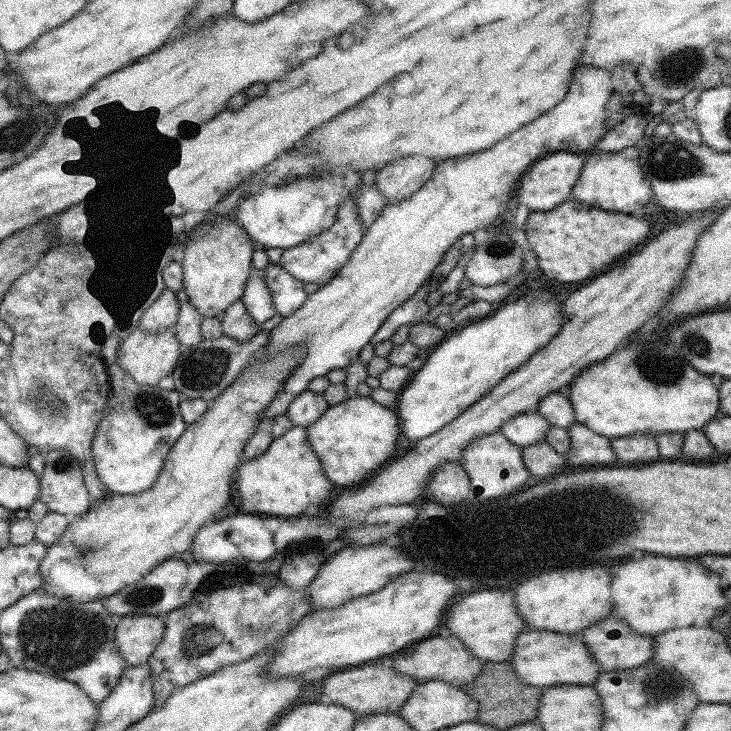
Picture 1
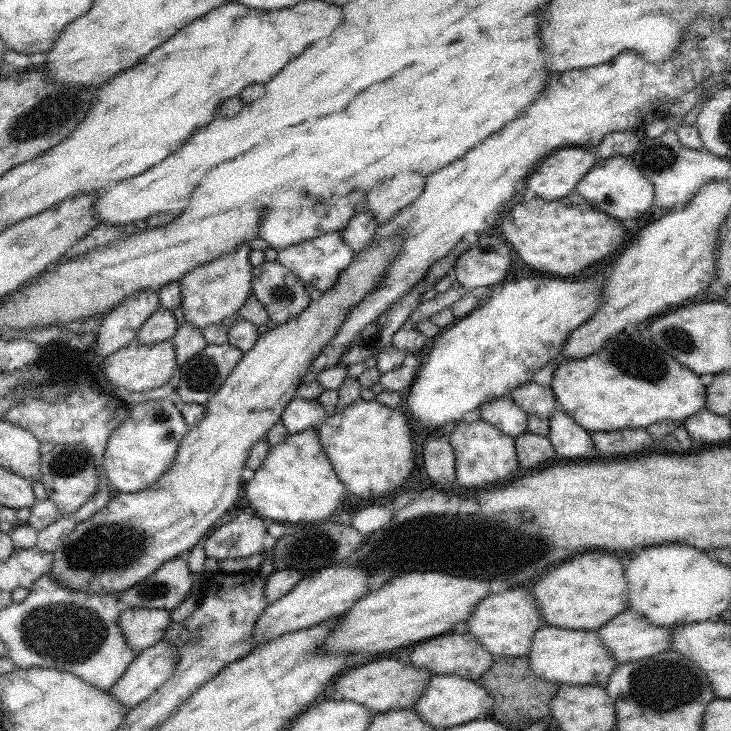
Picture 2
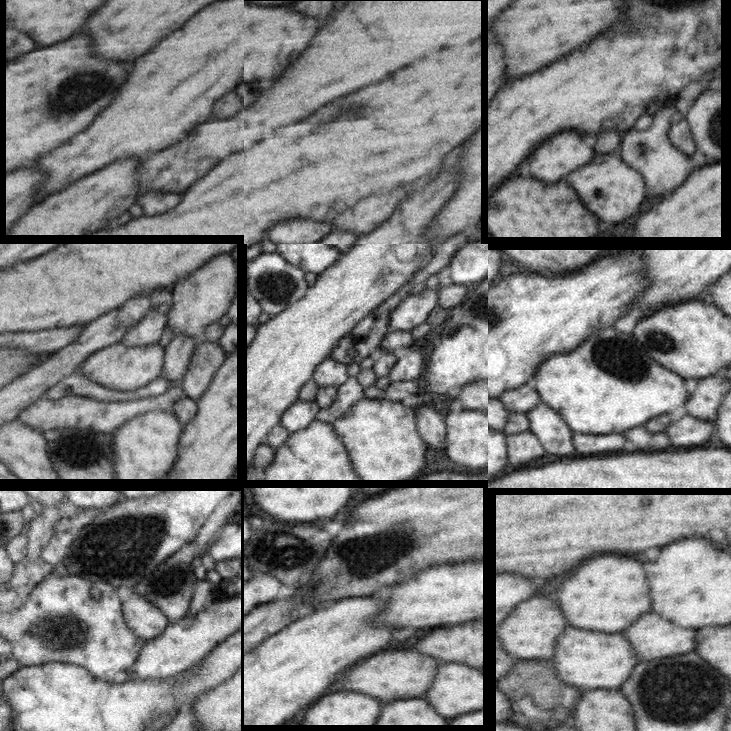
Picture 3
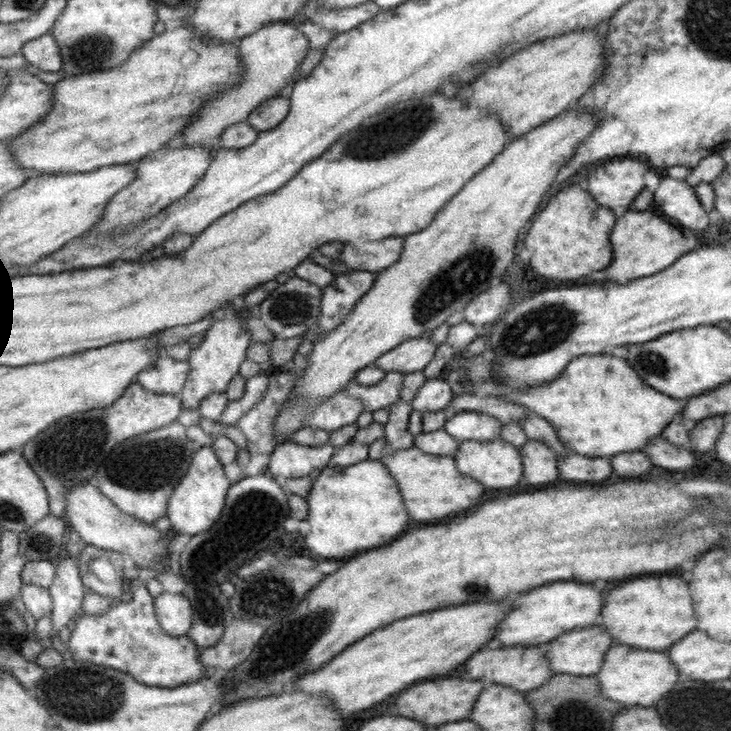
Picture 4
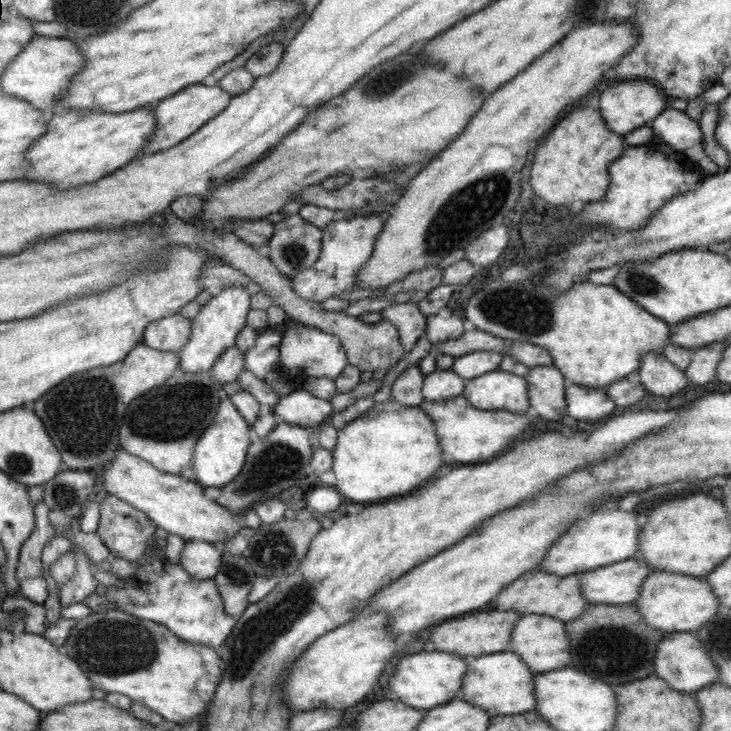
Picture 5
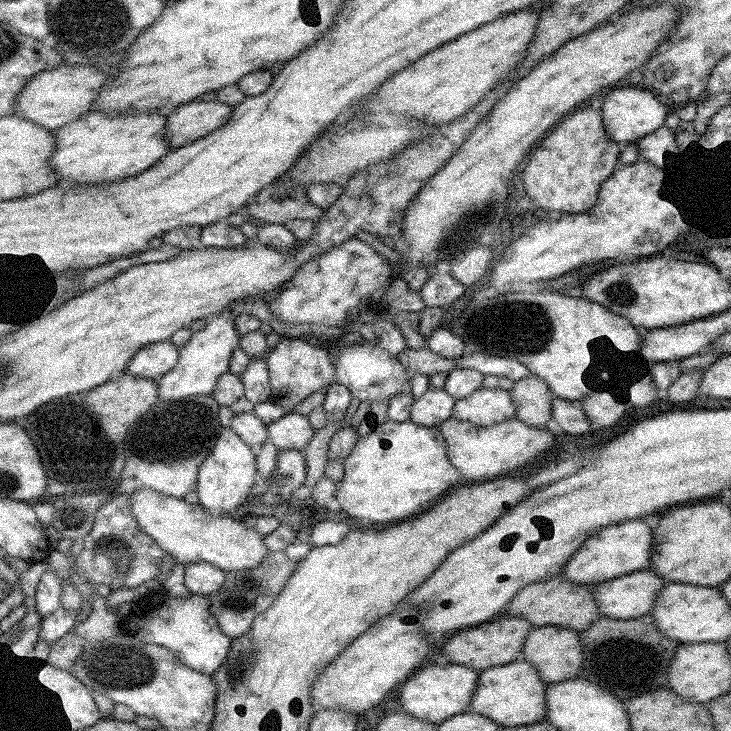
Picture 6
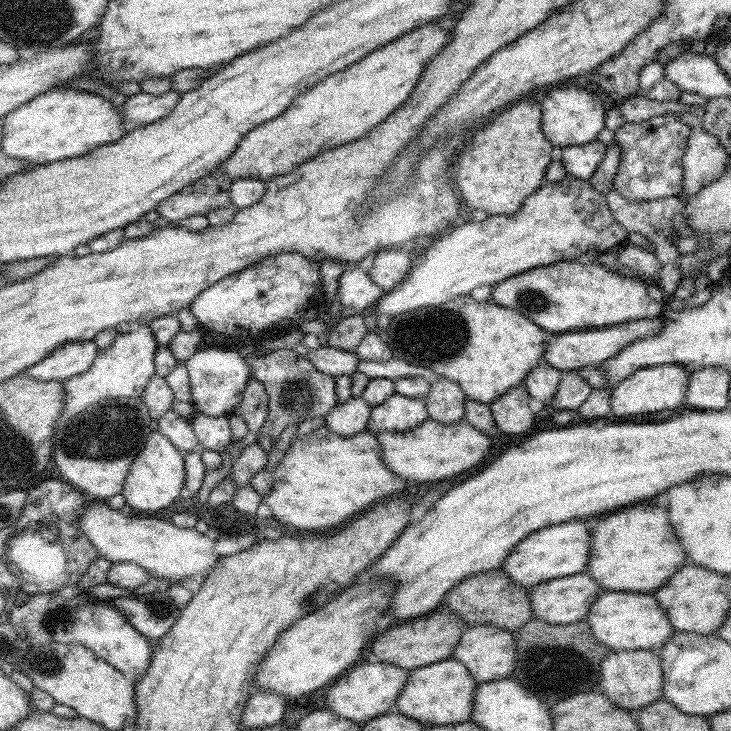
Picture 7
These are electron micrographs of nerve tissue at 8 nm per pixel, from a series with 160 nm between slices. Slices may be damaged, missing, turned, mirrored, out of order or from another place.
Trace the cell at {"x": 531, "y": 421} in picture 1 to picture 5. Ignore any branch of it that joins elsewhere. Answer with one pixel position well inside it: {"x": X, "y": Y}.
{"x": 478, "y": 362}

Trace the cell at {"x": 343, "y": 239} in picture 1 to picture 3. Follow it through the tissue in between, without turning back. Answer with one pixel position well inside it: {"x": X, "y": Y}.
{"x": 311, "y": 254}

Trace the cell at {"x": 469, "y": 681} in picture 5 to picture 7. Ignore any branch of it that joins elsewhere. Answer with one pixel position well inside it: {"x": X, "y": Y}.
{"x": 443, "y": 695}

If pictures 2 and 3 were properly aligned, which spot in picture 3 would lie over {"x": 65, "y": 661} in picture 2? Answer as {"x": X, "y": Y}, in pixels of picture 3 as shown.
{"x": 62, "y": 664}

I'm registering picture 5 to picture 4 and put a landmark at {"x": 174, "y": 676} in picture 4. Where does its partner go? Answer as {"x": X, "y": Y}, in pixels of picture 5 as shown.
{"x": 198, "y": 625}

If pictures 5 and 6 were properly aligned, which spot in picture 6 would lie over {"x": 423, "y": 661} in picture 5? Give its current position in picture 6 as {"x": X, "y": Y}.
{"x": 422, "y": 679}

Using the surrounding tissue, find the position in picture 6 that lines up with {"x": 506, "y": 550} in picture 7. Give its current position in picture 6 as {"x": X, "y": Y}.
{"x": 586, "y": 542}

